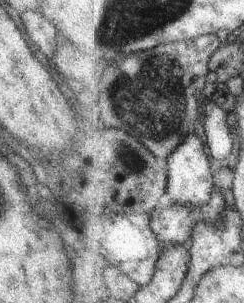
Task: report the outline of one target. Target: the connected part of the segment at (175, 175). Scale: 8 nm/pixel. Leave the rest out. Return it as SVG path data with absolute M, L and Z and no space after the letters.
M188 134L183 142L174 149L173 153L167 158L167 175L169 176L169 196L172 203L192 204L204 206L213 198L214 175L216 169L210 151L206 151L206 144L200 134Z

